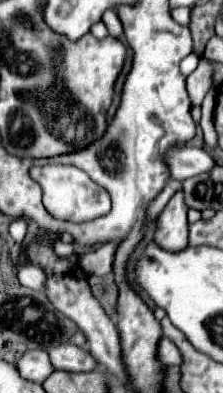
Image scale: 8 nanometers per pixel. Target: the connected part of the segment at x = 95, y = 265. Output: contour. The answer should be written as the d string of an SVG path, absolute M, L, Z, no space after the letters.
M107 242L99 250L95 250L91 254L83 254L79 258L81 270L85 270L85 274L95 274L95 276L111 274L113 272L113 256L115 256L115 250L117 250L117 246L113 242Z

